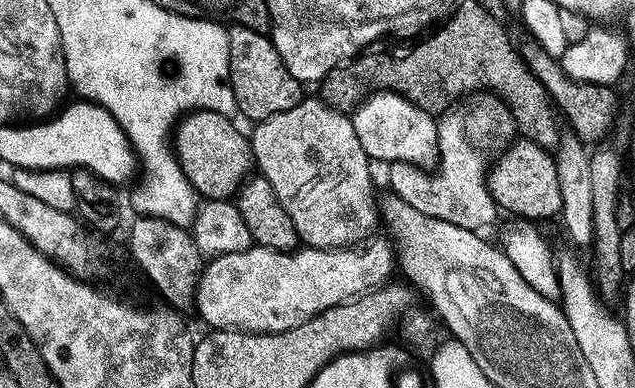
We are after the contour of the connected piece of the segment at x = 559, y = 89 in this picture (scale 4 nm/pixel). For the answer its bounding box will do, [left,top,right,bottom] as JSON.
[521,40,619,144]

